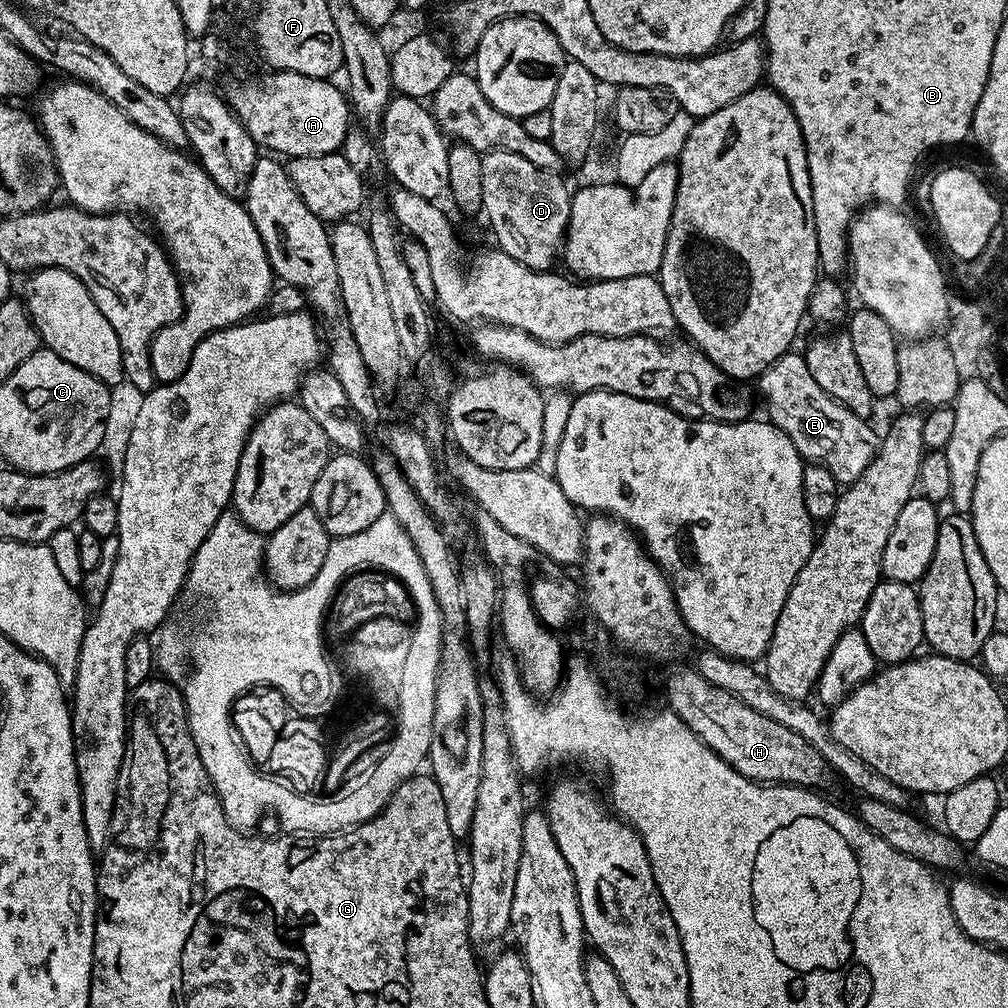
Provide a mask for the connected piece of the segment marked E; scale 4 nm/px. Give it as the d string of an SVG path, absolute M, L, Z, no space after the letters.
M790 350L784 356L779 356L760 375L759 384L760 392L764 395L764 404L768 407L767 419L775 428L782 430L786 434L786 438L790 438L790 442L794 442L798 454L805 461L821 464L822 467L828 468L830 474L834 474L836 483L841 486L855 482L862 474L862 470L866 470L866 466L870 466L877 450L880 449L881 437L878 432L876 436L875 430L868 425L869 421L865 417L846 410L846 406L842 406L834 398L830 398L830 394L826 394L826 390L822 390L822 386L818 386L818 382L814 382L814 377L810 374L810 366L806 366L803 355L799 351Z

